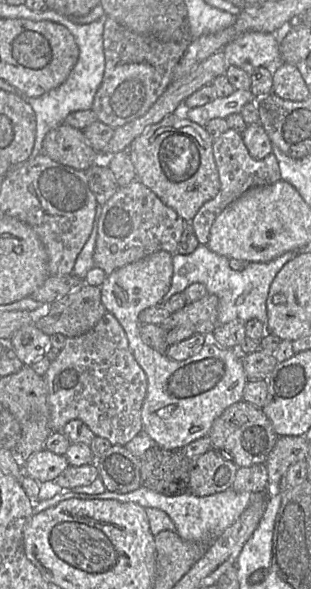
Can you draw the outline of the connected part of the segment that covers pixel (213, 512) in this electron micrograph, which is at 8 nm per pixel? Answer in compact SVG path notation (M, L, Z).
M144 486L130 493L116 493L106 490L100 494L85 494L85 493L60 493L54 497L46 500L36 502L33 506L33 514L41 513L42 511L57 505L59 502L68 500L71 498L78 499L114 499L121 502L133 502L143 508L156 508L164 511L172 519L175 524L176 532L185 541L201 543L209 546L214 539L221 535L226 528L232 525L241 513L247 508L250 503L250 493L237 493L233 486L226 491L215 493L208 496L196 496L192 493L185 493L177 496L165 496L153 490L150 490Z

